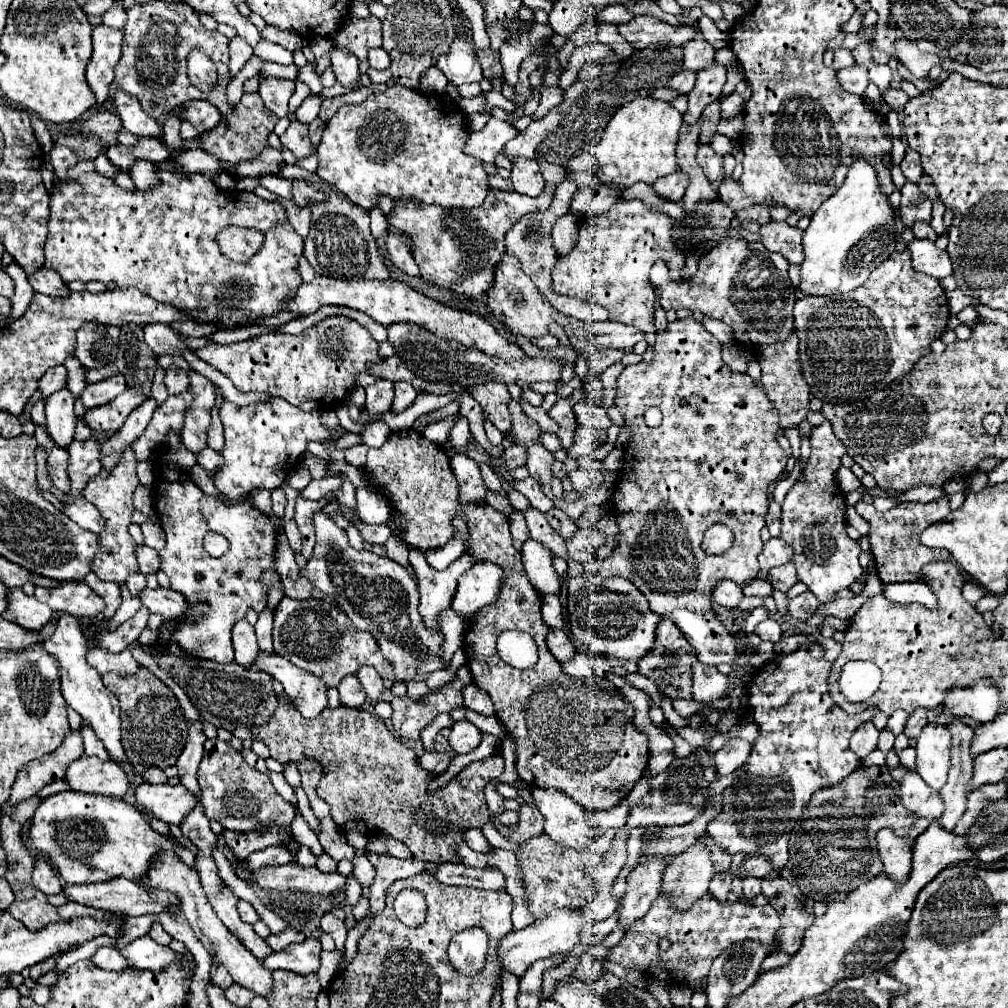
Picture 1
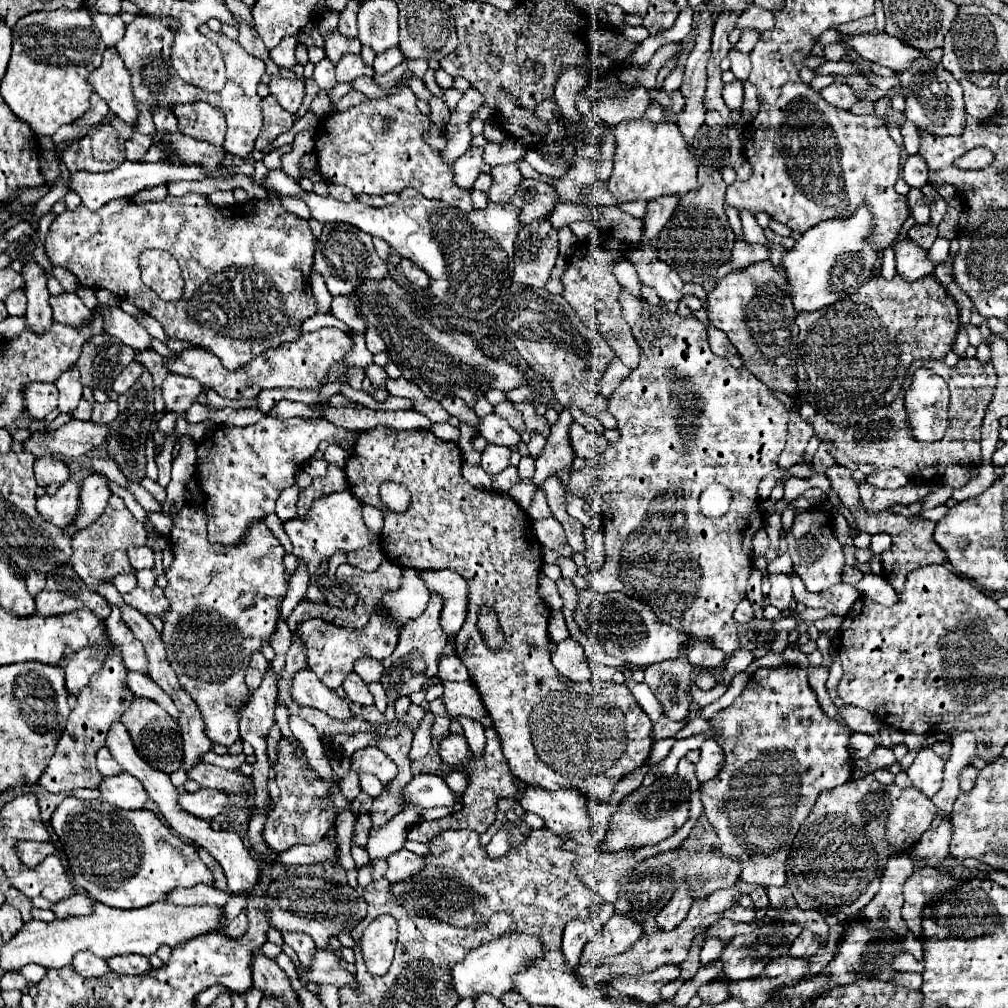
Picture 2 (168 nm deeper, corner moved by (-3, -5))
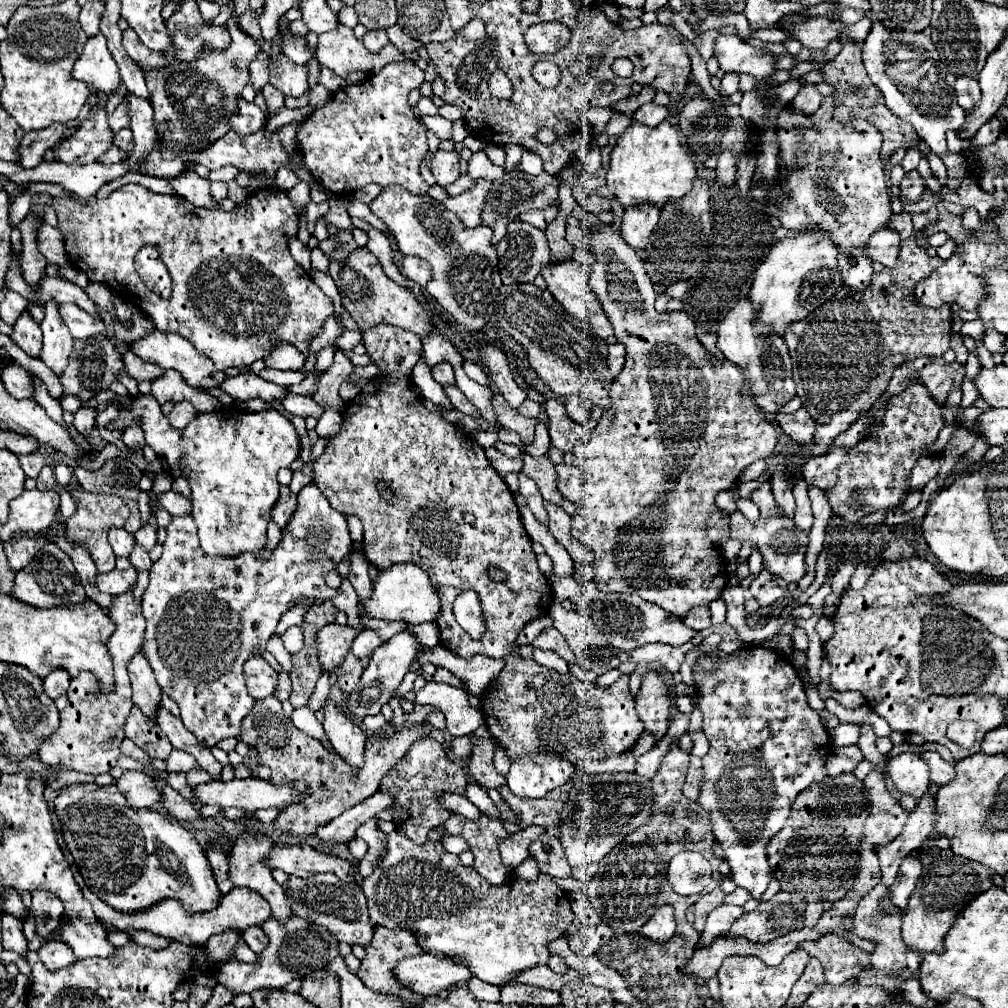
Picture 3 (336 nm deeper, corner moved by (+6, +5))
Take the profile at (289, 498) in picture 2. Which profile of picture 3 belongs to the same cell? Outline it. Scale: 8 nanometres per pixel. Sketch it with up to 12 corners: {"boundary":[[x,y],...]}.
{"boundary":[[280,486],[280,500],[272,520],[286,528],[294,510],[296,494]]}

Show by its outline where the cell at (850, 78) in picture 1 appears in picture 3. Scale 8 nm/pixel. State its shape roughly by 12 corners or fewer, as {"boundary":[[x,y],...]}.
{"boundary":[[816,86],[800,88],[790,108],[812,116],[822,96]]}

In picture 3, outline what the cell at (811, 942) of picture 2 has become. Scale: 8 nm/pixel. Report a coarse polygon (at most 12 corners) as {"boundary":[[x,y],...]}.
{"boundary":[[820,902],[808,904],[804,924],[814,928],[824,912]]}

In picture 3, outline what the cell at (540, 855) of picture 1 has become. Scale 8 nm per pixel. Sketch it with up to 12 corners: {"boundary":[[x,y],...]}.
{"boundary":[[386,836],[372,926],[508,984],[574,920],[552,876],[492,888],[442,842]]}

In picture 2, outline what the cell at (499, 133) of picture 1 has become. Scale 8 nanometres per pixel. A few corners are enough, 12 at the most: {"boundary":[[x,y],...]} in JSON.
{"boundary":[[469,148],[453,164],[455,182],[471,188],[483,168],[483,148]]}

